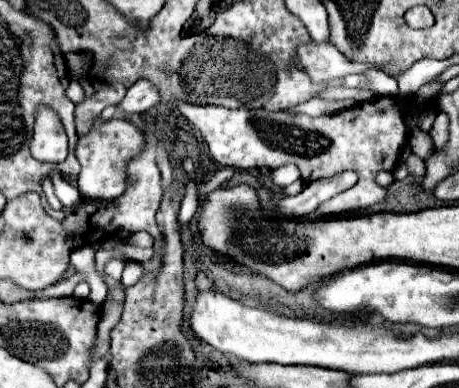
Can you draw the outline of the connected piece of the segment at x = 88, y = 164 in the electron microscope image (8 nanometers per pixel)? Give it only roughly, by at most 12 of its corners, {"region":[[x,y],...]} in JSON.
{"region":[[97,120],[79,138],[83,198],[125,192],[127,164],[145,134],[127,120]]}

